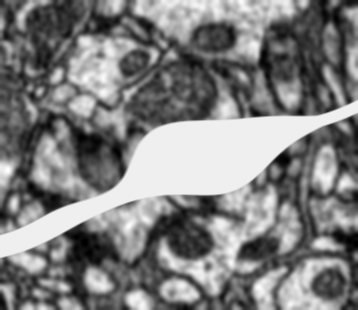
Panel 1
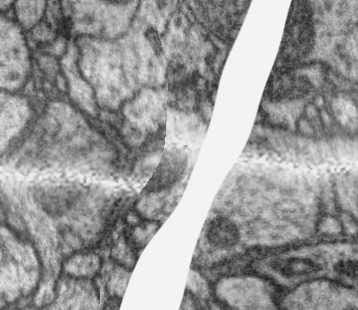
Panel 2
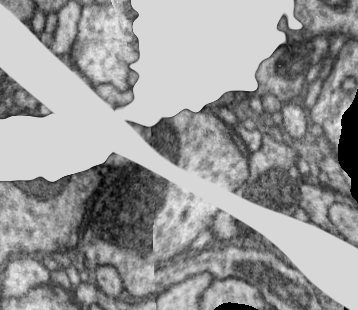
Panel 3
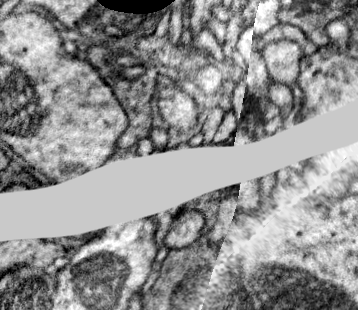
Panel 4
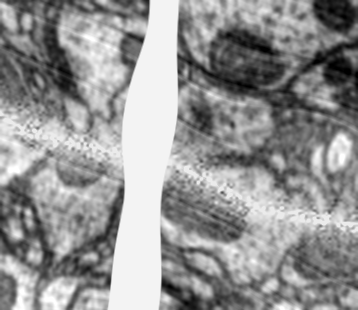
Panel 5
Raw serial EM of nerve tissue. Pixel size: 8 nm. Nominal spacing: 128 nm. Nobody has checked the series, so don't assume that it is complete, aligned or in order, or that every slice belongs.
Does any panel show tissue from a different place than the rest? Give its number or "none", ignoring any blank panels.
4

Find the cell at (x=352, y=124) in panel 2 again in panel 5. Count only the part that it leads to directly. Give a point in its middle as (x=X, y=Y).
(x=340, y=148)

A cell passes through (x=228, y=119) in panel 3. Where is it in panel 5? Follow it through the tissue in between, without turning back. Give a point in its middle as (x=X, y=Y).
(x=278, y=160)

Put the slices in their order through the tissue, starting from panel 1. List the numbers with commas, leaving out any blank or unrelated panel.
1, 5, 3, 2

